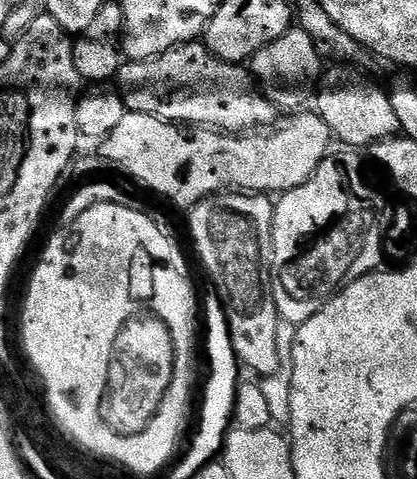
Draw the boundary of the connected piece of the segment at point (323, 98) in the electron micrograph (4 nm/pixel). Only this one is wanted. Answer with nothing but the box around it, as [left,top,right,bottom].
[318,66,400,150]

